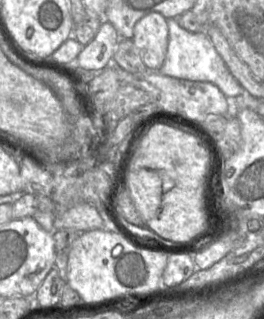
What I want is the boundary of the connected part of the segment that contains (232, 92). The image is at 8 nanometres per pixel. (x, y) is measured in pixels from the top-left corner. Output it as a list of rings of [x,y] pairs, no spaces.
[[[176,18],[167,19],[167,24],[169,41],[164,63],[159,70],[161,74],[189,81],[210,82],[227,98],[234,98],[247,92],[233,77],[205,32],[188,32],[178,24]]]

